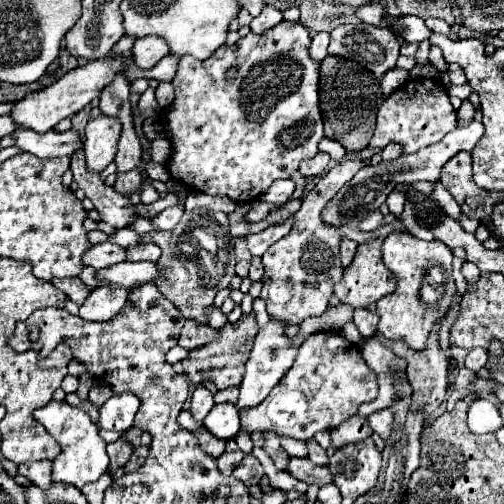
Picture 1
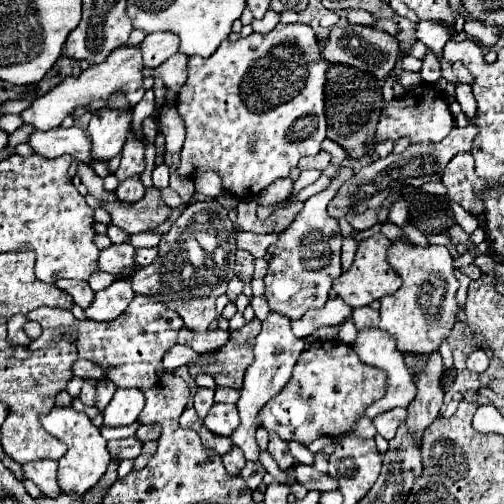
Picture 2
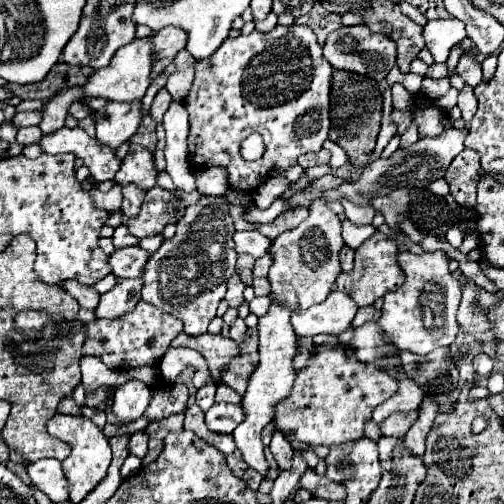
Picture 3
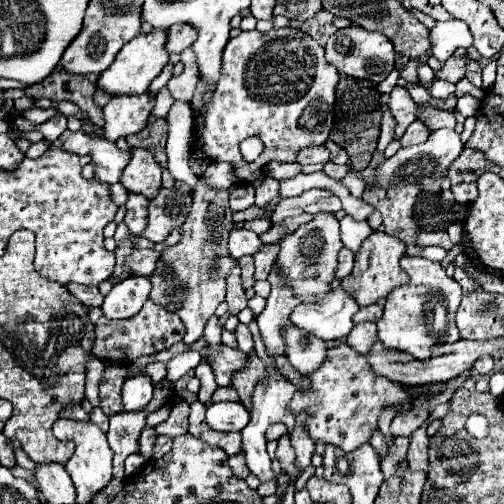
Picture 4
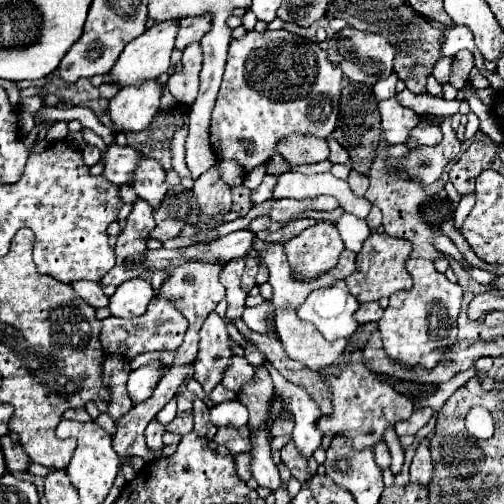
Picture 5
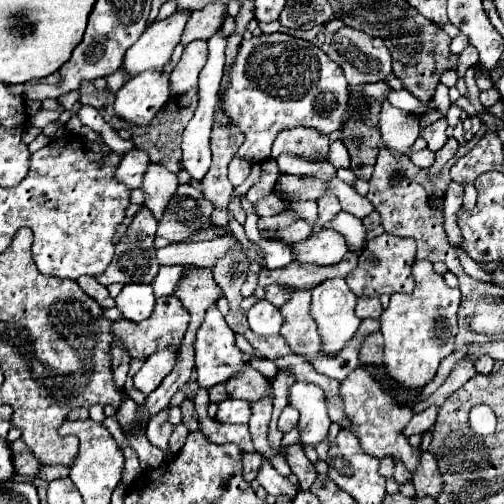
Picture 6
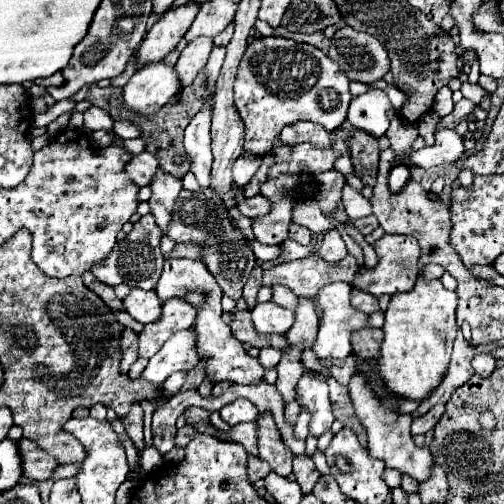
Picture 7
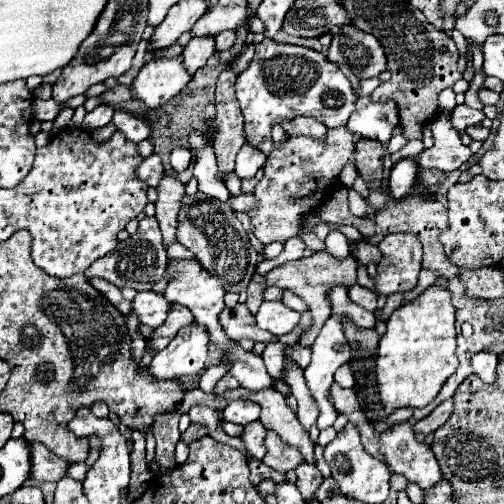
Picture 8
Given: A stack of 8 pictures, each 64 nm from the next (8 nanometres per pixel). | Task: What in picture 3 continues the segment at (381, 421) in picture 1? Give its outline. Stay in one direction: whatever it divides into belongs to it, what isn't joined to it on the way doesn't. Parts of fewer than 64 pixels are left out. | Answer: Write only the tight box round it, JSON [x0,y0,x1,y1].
[380,410,420,438]

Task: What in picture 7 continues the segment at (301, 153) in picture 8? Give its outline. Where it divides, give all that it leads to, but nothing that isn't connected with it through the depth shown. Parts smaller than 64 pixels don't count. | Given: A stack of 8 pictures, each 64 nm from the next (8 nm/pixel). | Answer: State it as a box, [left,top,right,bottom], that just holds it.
[252,144,342,244]

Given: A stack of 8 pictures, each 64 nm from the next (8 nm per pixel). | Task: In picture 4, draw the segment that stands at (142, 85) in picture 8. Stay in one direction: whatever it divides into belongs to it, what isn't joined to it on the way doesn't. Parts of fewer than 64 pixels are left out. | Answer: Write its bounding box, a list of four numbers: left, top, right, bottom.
[104,90,154,142]

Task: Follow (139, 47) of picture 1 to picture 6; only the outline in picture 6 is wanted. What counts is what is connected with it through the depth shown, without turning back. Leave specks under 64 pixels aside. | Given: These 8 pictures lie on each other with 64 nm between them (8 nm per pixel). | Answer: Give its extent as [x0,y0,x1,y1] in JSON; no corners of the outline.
[182,4,228,44]

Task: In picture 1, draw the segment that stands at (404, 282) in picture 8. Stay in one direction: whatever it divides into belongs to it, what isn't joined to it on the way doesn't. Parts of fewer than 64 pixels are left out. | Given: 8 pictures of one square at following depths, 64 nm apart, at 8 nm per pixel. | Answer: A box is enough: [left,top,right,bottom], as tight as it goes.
[334,238,396,308]

